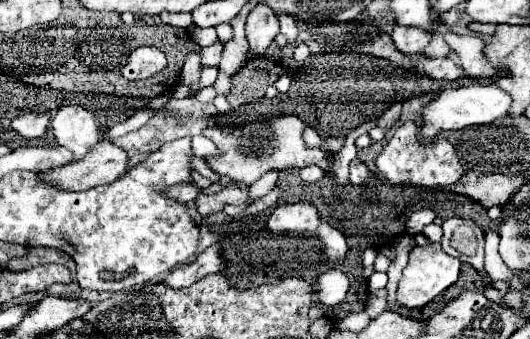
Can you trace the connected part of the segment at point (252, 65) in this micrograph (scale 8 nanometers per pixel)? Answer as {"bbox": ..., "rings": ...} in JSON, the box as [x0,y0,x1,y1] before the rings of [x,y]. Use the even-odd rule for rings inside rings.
{"bbox":[227,58,283,108],"rings":[[[253,58],[245,62],[245,66],[231,78],[231,92],[227,96],[229,104],[233,108],[239,108],[241,104],[265,96],[267,86],[275,84],[275,80],[281,74],[283,74],[281,62],[271,62],[265,58]]]}

